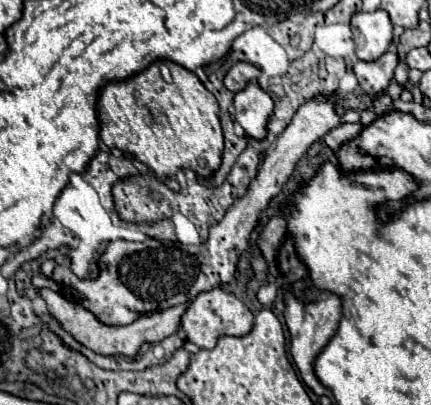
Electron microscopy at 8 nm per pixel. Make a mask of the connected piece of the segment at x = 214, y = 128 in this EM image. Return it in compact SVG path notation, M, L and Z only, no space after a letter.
M156 61L142 73L134 75L132 79L108 83L100 91L100 101L98 101L98 115L102 121L100 137L110 151L118 149L122 153L130 153L160 181L176 179L176 173L182 169L192 169L198 177L210 179L222 163L224 149L224 137L222 137L220 119L218 119L220 109L218 109L216 97L200 83L200 79L192 71L188 71L176 63L168 63L168 65L172 67L170 69L172 83L166 83L162 79L160 61Z

